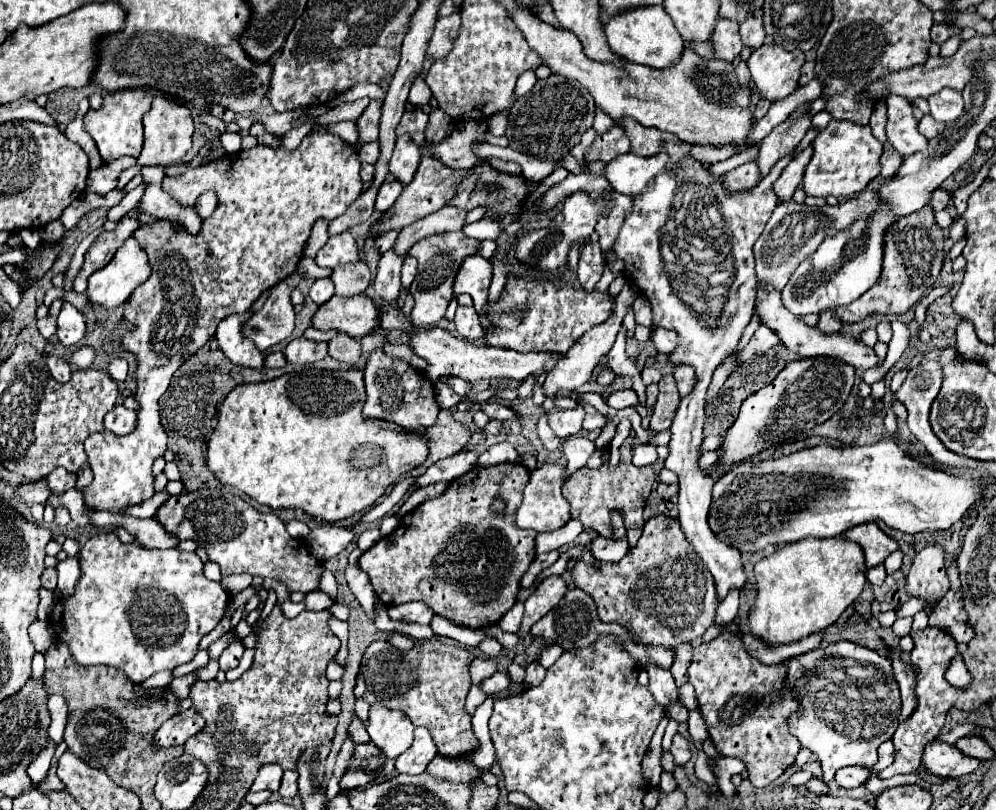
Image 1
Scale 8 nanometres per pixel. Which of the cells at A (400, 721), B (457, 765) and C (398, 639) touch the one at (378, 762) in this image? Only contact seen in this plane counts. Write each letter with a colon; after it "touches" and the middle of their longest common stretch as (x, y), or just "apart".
A: touches (381, 750)
B: apart
C: apart

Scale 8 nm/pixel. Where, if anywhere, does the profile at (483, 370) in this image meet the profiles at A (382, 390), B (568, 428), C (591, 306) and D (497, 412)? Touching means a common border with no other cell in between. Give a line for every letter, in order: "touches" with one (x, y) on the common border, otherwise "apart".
A: touches (427, 377)
B: apart
C: touches (523, 352)
D: apart

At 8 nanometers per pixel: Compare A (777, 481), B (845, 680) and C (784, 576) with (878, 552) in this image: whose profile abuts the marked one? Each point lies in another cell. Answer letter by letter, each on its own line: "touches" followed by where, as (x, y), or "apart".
A: touches (859, 524)
B: apart
C: touches (860, 548)

